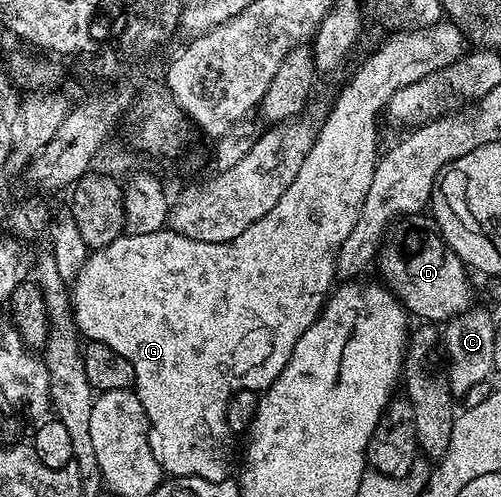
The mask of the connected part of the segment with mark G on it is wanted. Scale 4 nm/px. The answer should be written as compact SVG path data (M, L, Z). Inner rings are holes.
M442 19L435 25L428 25L425 29L415 29L409 32L397 31L394 32L392 36L393 38L391 38L390 41L383 42L382 45L354 71L353 78L338 91L337 98L334 99L333 106L330 107L329 114L325 117L325 122L319 125L317 129L317 137L313 140L311 151L307 151L307 159L303 159L303 167L299 167L299 175L295 175L295 180L291 182L291 187L287 187L287 191L283 191L283 199L279 199L279 203L275 203L275 207L271 207L271 211L267 211L267 215L263 215L263 219L255 219L255 223L251 223L251 227L247 227L247 231L243 231L243 235L235 235L235 239L231 239L227 243L203 243L199 239L187 239L183 235L174 233L173 230L168 227L159 229L151 234L125 233L114 239L113 242L107 243L103 248L92 250L92 252L88 254L77 277L72 280L72 317L76 322L77 332L82 338L90 341L107 343L107 347L111 347L111 351L119 351L119 355L123 355L123 359L127 359L127 363L131 363L131 367L135 367L135 379L137 380L135 392L139 403L143 403L143 411L149 420L149 442L151 443L151 451L155 455L157 462L160 463L162 470L164 470L169 477L202 477L203 479L211 479L212 481L224 481L230 476L229 460L233 457L233 441L235 441L235 437L234 434L229 432L229 428L227 427L227 403L234 395L240 393L242 389L252 389L254 391L264 391L268 389L269 384L281 374L283 367L287 367L287 363L291 359L291 351L295 351L295 343L299 343L303 331L307 331L307 327L311 327L311 323L315 323L315 319L321 313L321 308L323 308L327 298L330 296L331 290L335 285L335 278L337 277L337 252L343 243L343 239L347 239L347 235L351 235L351 227L355 227L355 223L359 219L361 208L367 199L367 191L371 187L371 175L375 175L375 167L377 166L379 156L379 148L377 149L377 112L379 112L380 109L382 112L382 110L388 106L391 95L395 95L395 91L399 91L399 87L407 87L407 83L415 83L435 71L446 69L451 63L455 63L460 57L465 56L467 52L467 38L465 34L462 33L461 28L458 27L454 21L448 19Z

